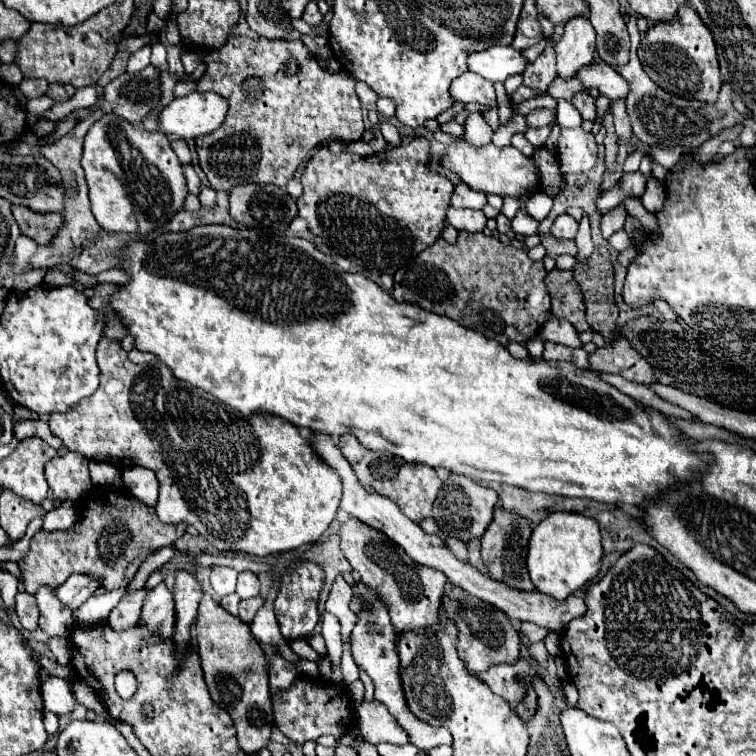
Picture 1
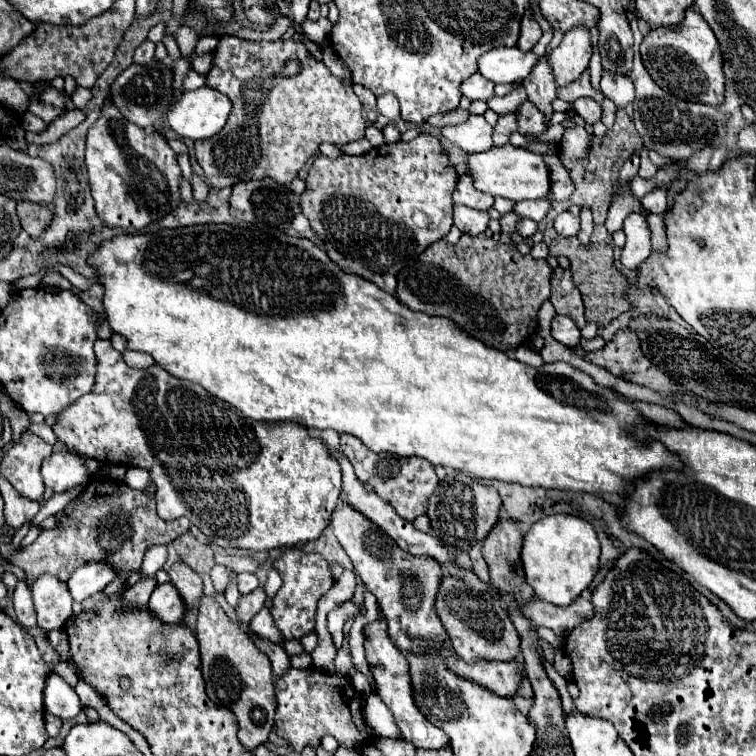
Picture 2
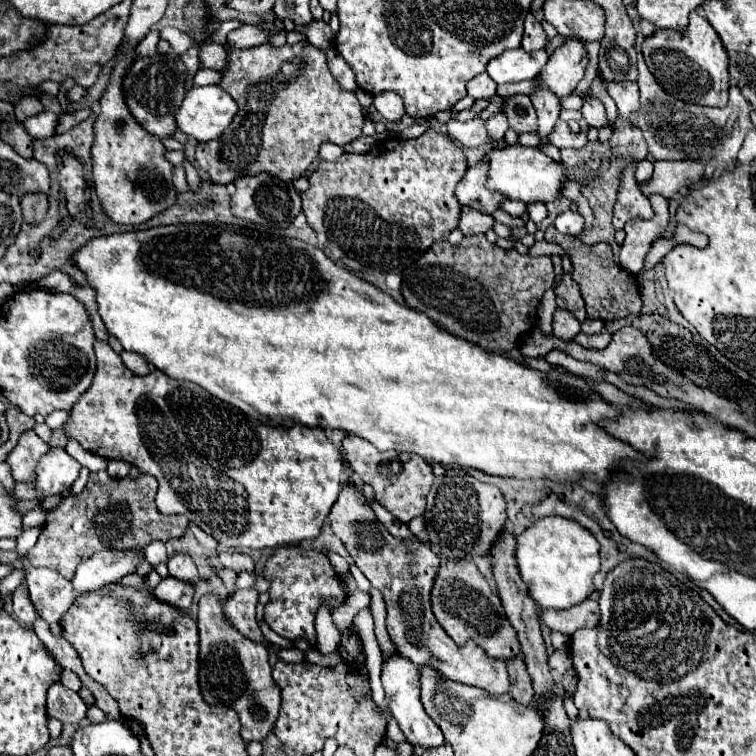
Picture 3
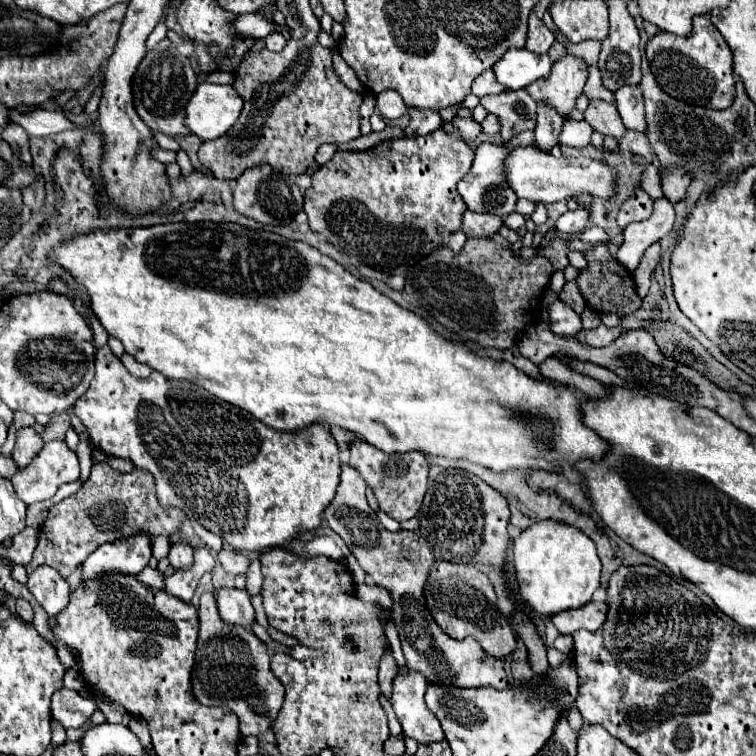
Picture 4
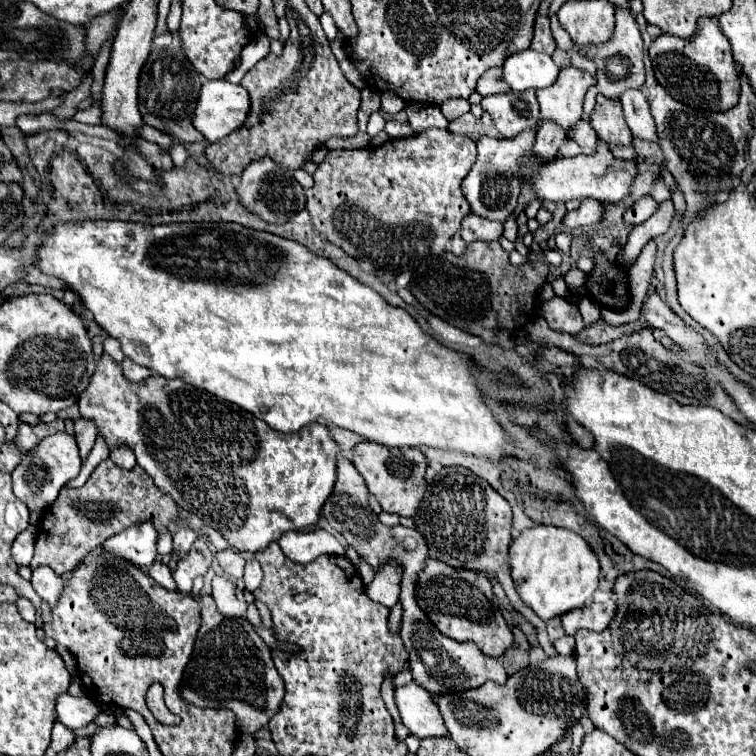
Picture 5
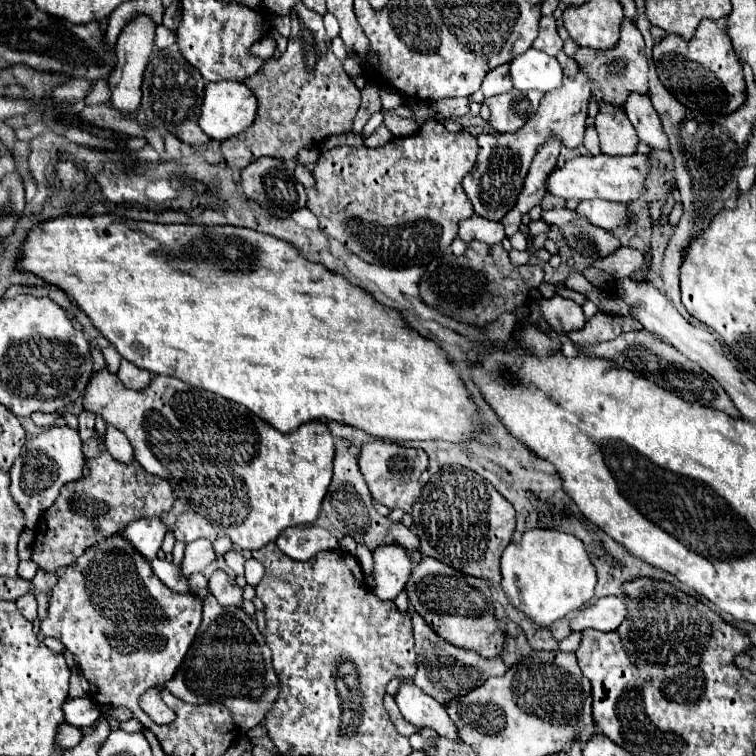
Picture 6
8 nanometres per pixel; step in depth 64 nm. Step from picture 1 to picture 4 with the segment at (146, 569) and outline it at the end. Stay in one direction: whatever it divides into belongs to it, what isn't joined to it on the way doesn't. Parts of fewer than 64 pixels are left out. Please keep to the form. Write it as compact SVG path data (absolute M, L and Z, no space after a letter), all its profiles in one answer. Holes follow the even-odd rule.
M156 536L152 540L152 556L156 560L162 560L168 556L168 550L170 550L170 538L168 536Z

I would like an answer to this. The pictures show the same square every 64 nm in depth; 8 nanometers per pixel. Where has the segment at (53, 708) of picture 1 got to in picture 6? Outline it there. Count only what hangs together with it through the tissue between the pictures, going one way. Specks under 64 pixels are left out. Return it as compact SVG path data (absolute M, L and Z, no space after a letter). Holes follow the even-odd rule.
M76 698L76 700L66 700L64 706L64 714L66 714L66 722L78 728L86 728L92 726L98 716L100 716L100 708L92 698Z

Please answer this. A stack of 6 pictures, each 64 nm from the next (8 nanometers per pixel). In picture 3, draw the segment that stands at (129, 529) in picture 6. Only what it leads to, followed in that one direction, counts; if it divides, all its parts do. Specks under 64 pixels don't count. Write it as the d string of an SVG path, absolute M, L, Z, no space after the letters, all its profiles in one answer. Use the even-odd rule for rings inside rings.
M104 548L78 566L76 576L72 578L74 590L76 594L98 590L104 584L134 574L142 562L144 562L144 550Z

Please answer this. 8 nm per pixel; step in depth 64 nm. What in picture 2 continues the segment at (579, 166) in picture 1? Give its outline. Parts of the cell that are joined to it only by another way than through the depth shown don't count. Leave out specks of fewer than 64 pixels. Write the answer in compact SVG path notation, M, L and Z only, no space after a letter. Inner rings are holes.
M576 126L576 128L568 128L566 134L564 134L564 144L562 144L562 152L566 156L578 156L578 158L584 158L588 154L588 144L590 144L590 134L582 128L582 126Z

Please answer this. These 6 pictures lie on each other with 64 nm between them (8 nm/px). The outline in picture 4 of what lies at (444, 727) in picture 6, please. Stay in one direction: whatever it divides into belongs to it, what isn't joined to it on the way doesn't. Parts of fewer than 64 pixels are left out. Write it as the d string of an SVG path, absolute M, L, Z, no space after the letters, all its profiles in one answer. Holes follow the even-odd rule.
M400 670L394 678L392 708L406 736L418 740L420 744L440 742L444 740L444 732L438 718L428 710L424 694L426 680L412 670Z

